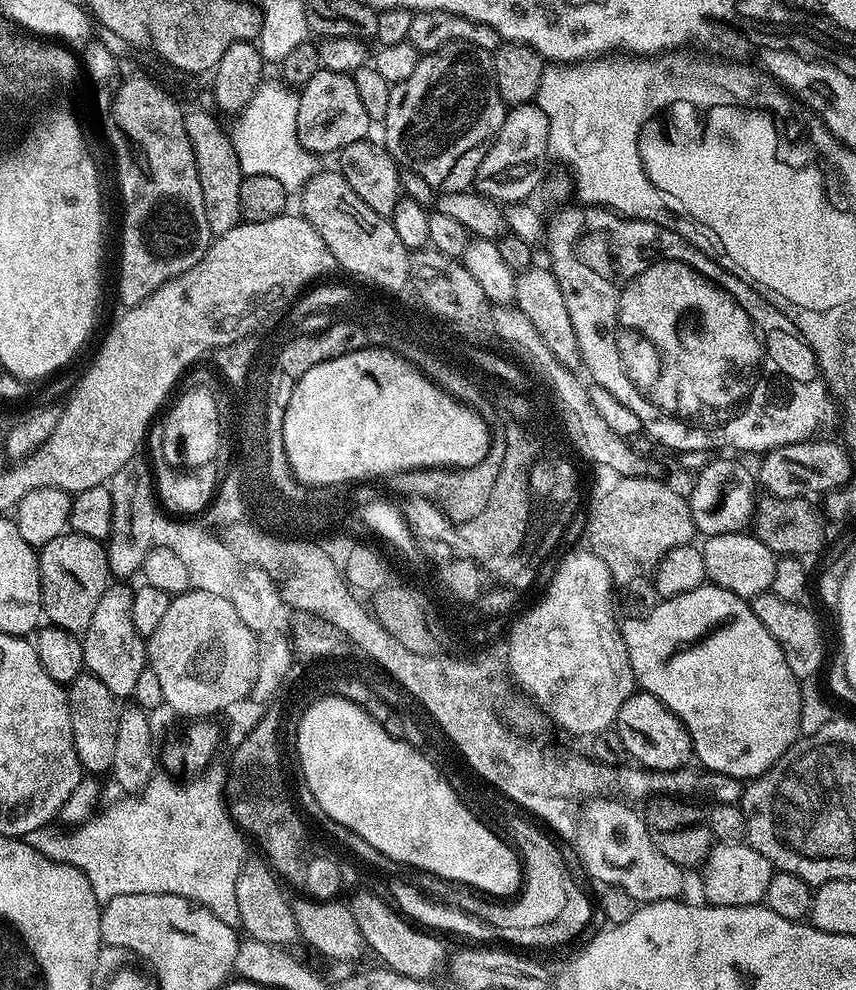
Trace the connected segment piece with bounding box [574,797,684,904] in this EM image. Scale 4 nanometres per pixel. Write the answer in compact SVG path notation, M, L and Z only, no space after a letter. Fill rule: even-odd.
M595 797L583 805L583 827L580 824L574 841L587 874L598 884L620 887L640 904L644 903L644 896L656 896L660 892L673 892L679 897L683 891L683 869L657 849L643 817L618 801L616 798Z

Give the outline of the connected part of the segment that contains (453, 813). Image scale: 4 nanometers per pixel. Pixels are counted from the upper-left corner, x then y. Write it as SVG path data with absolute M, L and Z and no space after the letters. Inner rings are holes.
M328 696L325 698L316 698L304 713L301 714L300 725L297 726L297 754L299 756L299 770L304 775L306 786L310 786L310 792L317 799L318 806L322 806L322 810L334 818L334 822L338 822L342 826L346 826L354 834L358 834L362 838L366 838L366 842L370 842L370 846L374 846L378 850L382 850L382 854L386 854L391 860L397 860L401 866L408 864L415 870L420 872L432 872L435 876L441 876L444 880L457 880L459 884L468 884L471 888L476 889L481 894L487 894L492 898L507 898L520 892L517 888L516 872L513 870L516 862L510 862L508 850L512 847L509 844L506 848L494 846L494 835L484 832L479 824L476 824L472 817L462 814L462 810L458 806L453 805L453 799L446 794L444 784L440 784L444 775L431 760L425 756L424 752L419 748L414 748L406 741L400 739L399 735L391 734L383 728L381 721L371 716L366 709L360 708L352 701L348 701L340 696Z

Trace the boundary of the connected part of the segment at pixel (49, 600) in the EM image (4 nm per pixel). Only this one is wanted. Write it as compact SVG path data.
M69 530L64 535L54 538L54 542L45 544L39 549L38 555L40 557L40 585L44 599L43 615L47 623L56 624L62 630L83 634L90 626L90 618L98 606L98 598L102 598L102 594L110 583L107 547L99 540Z

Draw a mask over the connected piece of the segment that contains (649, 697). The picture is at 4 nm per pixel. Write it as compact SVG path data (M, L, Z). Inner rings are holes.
M637 690L630 698L626 698L626 702L622 702L614 730L618 738L622 738L622 746L626 746L629 757L641 768L674 771L693 759L692 739L686 726L649 692Z

